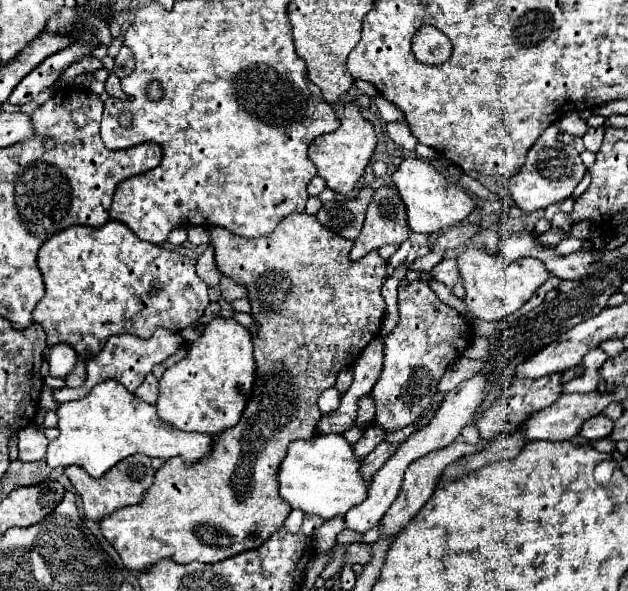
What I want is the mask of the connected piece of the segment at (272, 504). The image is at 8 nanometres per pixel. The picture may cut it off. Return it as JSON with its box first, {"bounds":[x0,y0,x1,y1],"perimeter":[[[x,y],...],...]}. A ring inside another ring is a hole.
{"bounds":[100,214,386,574],"perimeter":[[[290,214],[274,232],[260,238],[244,238],[220,226],[212,226],[210,244],[216,254],[218,270],[250,290],[248,300],[252,304],[252,314],[260,324],[258,336],[252,340],[258,364],[256,384],[240,422],[232,430],[224,430],[216,436],[214,450],[204,462],[184,466],[180,458],[166,460],[154,474],[154,482],[148,492],[144,492],[142,502],[120,508],[100,520],[102,536],[120,554],[126,570],[138,574],[166,558],[172,558],[176,564],[190,564],[194,560],[214,564],[226,560],[244,550],[258,548],[284,524],[292,508],[278,496],[276,466],[280,466],[292,440],[312,438],[316,434],[314,430],[320,420],[318,396],[334,386],[342,368],[358,360],[364,346],[378,336],[384,318],[386,302],[380,288],[386,280],[386,262],[378,252],[352,262],[348,258],[352,242],[324,228],[312,214]]]}

